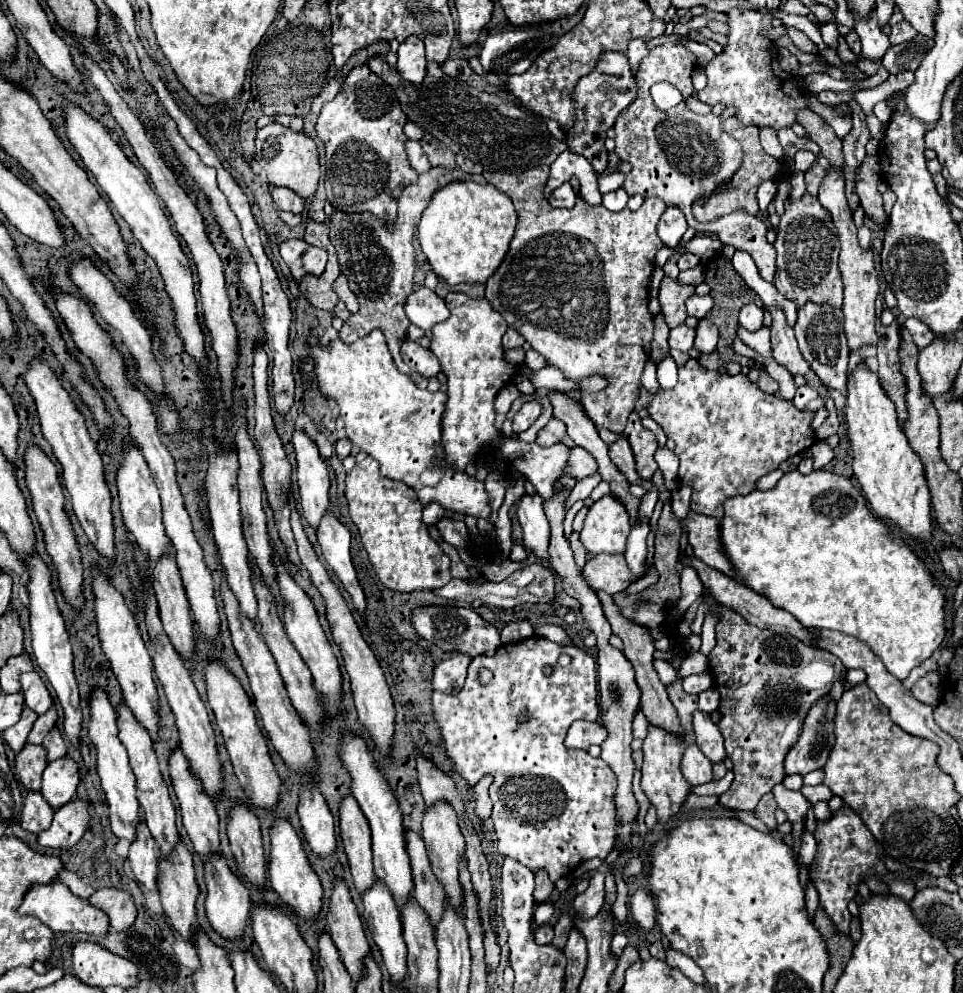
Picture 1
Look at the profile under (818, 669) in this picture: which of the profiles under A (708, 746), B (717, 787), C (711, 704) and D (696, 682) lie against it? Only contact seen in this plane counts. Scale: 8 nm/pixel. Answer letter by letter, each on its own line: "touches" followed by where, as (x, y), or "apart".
A: touches (723, 739)
B: touches (730, 783)
C: touches (718, 694)
D: touches (710, 676)

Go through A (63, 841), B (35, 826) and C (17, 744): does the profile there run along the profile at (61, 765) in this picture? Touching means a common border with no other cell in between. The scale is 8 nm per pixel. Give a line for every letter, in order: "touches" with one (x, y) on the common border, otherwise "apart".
A: touches (64, 804)
B: touches (46, 801)
C: apart

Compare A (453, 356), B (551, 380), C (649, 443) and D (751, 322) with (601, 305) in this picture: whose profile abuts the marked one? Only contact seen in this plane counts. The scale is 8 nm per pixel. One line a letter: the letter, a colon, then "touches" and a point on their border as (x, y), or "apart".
A: touches (497, 311)
B: touches (563, 375)
C: touches (626, 421)
D: apart

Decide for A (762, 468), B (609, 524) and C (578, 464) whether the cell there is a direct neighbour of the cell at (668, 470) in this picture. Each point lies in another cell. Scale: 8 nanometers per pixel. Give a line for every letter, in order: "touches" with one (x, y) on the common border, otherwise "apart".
A: touches (678, 465)
B: apart
C: apart

